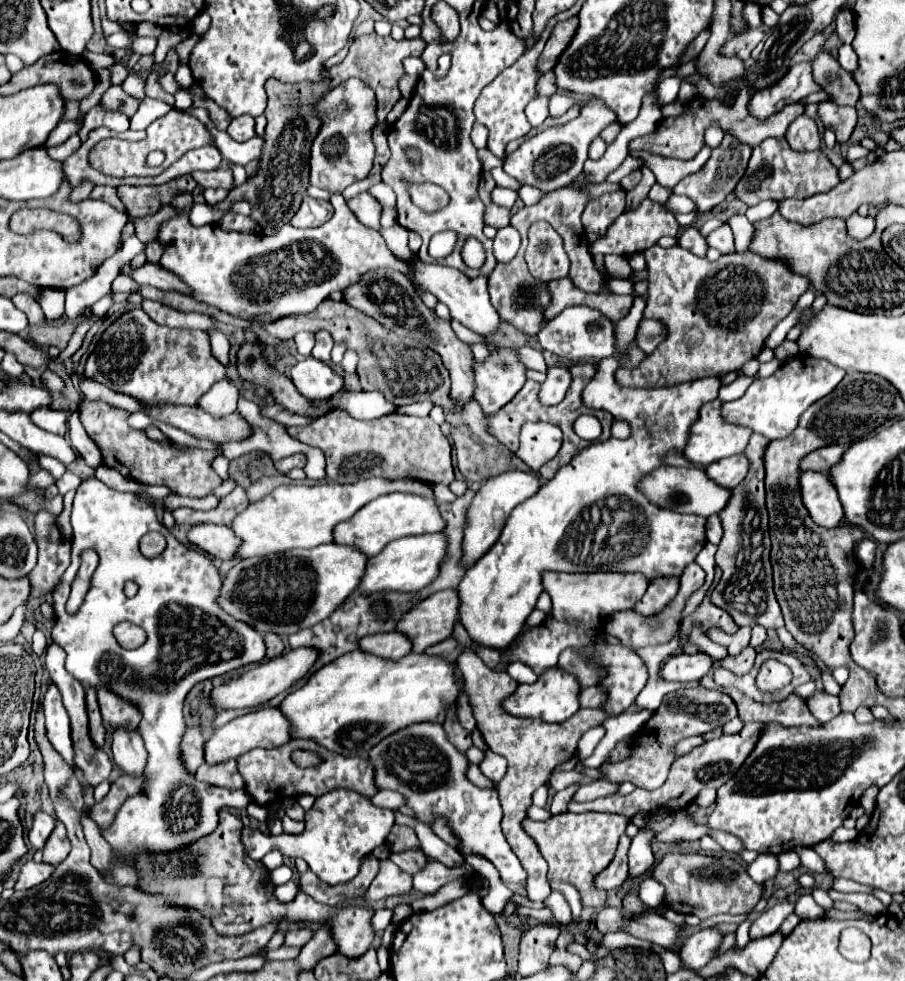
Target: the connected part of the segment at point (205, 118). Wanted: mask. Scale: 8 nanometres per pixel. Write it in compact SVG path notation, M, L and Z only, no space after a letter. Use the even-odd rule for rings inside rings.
M203 108L200 112L191 112L191 114L205 124L209 132L215 136L215 146L219 148L219 152L223 156L223 162L221 162L223 168L229 168L231 164L247 166L249 162L259 160L261 150L263 150L263 140L259 136L253 136L247 142L235 142L231 136L227 136L225 132L215 128L207 109Z

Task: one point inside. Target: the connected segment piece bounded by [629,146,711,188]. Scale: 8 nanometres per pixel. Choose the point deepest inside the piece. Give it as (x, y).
(668, 171)

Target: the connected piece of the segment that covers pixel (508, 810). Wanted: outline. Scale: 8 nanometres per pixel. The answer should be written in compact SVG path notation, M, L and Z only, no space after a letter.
M461 624L455 626L453 636L467 648L467 652L463 652L457 658L457 664L459 664L459 670L463 672L463 678L465 678L465 694L467 694L469 706L473 708L477 728L483 734L483 740L489 746L489 750L493 750L495 754L507 758L507 762L509 762L507 774L503 776L503 780L497 786L499 802L501 802L501 808L503 808L505 838L507 838L511 850L517 854L517 858L521 860L523 868L529 874L527 884L525 884L529 900L543 902L551 894L551 886L547 884L547 862L543 860L535 840L523 828L523 820L527 818L527 808L531 806L531 796L539 786L543 786L547 782L547 778L549 778L549 774L553 772L555 766L559 766L559 764L563 764L563 762L567 762L569 758L575 756L577 742L583 736L583 732L587 732L593 726L599 726L609 716L601 708L595 708L595 710L581 708L565 722L547 724L543 720L517 718L517 716L507 714L503 710L503 700L517 690L517 682L507 672L501 672L501 674L493 672L491 668L487 668L483 664L483 660L475 652L469 650L471 638L469 638L469 634L465 632L465 628Z

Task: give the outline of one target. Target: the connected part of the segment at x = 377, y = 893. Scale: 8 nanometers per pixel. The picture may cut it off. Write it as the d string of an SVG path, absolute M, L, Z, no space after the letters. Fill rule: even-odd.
M381 860L381 870L367 888L367 892L363 894L363 900L383 900L389 896L409 892L411 892L411 876L401 868L397 868L391 860Z

